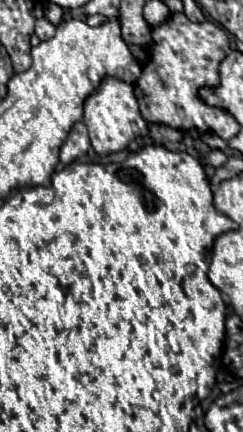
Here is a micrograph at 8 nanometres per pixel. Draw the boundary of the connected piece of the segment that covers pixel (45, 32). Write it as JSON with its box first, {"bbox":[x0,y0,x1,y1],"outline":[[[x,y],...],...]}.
{"bbox":[35,17,55,41],"outline":[[[41,17],[41,19],[37,19],[37,23],[35,23],[35,33],[37,33],[37,37],[39,37],[41,41],[51,39],[51,35],[55,35],[55,25],[49,23],[45,17]]]}

